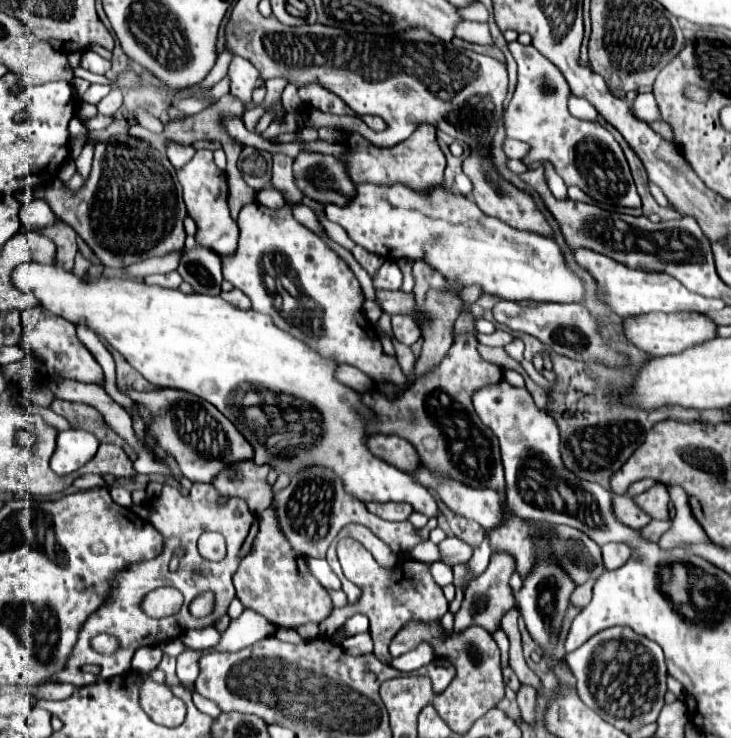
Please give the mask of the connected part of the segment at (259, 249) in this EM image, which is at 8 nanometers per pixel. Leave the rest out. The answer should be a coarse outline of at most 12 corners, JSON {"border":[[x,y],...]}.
{"border":[[245,204],[223,278],[323,358],[405,384],[359,280],[285,206]]}

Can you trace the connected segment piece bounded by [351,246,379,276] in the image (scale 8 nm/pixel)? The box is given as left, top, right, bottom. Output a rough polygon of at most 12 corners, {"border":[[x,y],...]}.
{"border":[[353,246],[355,260],[373,276],[379,256],[361,246]]}

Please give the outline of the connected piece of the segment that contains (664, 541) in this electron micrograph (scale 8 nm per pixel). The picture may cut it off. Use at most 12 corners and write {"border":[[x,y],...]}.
{"border":[[667,486],[677,514],[659,538],[671,550],[687,542],[705,542],[681,486]]}

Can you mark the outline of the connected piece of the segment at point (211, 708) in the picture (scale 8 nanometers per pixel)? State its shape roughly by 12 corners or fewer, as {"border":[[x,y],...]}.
{"border":[[193,692],[193,702],[203,714],[215,718],[221,714],[211,700],[201,698]]}

